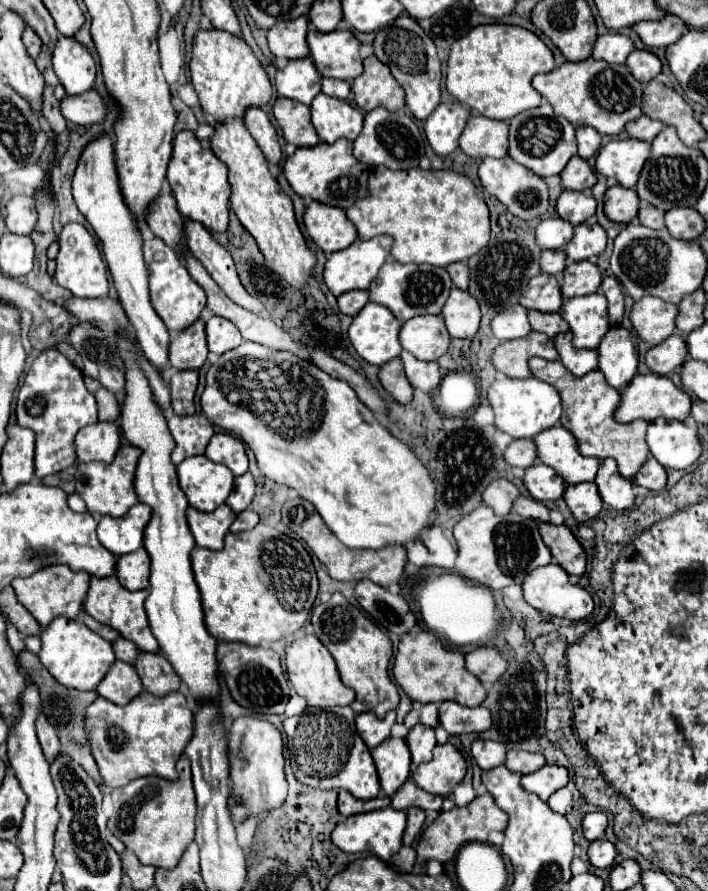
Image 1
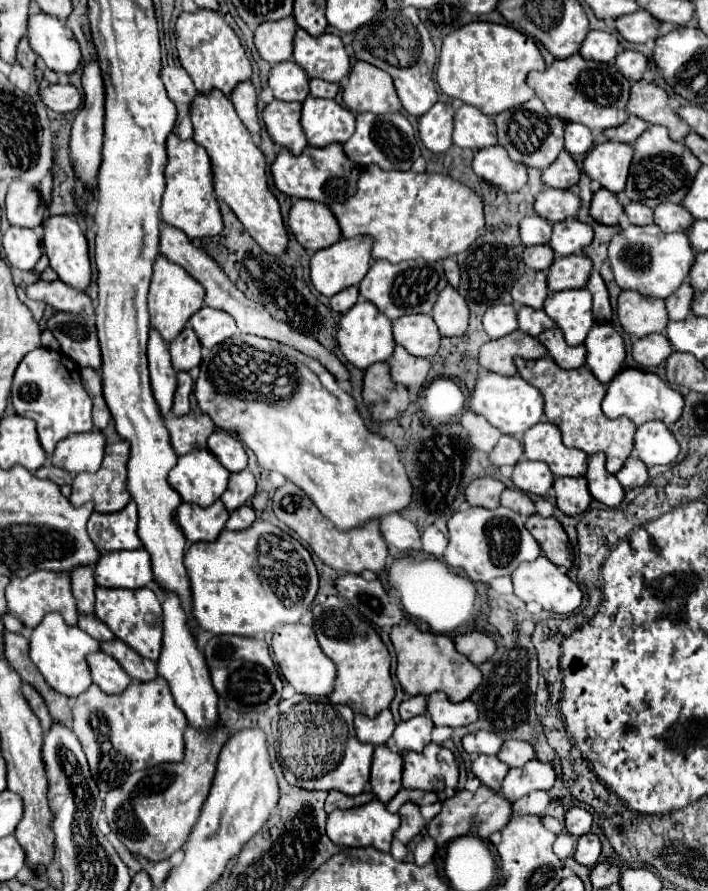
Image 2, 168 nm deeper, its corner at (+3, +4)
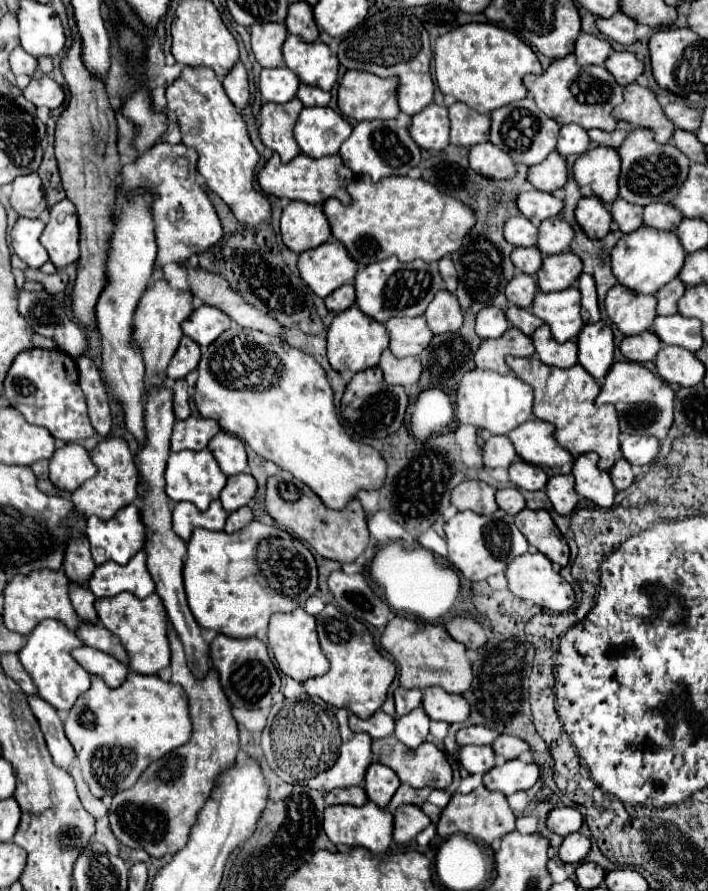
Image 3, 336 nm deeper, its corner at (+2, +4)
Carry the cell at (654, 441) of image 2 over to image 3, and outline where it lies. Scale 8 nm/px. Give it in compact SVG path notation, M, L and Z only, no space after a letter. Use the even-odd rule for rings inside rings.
M628 435L622 437L622 453L628 463L642 467L652 463L660 453L660 441L654 435Z

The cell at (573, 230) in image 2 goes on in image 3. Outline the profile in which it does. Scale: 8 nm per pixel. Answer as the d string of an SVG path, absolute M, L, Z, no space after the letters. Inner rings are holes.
M550 217L540 223L538 249L544 255L556 255L570 247L574 239L574 227L560 217Z

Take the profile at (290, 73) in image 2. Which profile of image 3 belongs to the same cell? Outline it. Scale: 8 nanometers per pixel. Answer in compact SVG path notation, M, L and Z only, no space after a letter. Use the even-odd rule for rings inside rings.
M276 67L276 69L262 69L260 73L260 93L266 101L274 103L286 103L298 95L300 87L298 75L290 71L288 67Z

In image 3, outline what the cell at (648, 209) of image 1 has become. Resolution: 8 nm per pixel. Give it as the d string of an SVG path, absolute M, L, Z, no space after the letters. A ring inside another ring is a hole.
M616 199L610 207L610 213L612 213L612 217L618 223L622 233L630 233L630 231L644 225L644 221L642 221L644 209L634 205L634 203L626 203L624 199Z

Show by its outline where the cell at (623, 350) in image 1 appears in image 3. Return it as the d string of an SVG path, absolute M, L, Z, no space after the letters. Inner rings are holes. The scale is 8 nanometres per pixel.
M588 323L578 335L578 363L602 383L612 367L614 359L614 335L604 323Z

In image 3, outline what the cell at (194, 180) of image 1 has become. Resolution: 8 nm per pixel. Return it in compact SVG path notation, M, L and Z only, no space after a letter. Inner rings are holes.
M166 141L156 143L150 151L142 153L136 161L122 167L122 187L136 189L144 187L156 195L154 201L154 225L158 241L158 265L168 261L182 263L190 255L202 253L222 237L222 225L208 193L196 183L198 153L194 147L182 143L170 145Z

